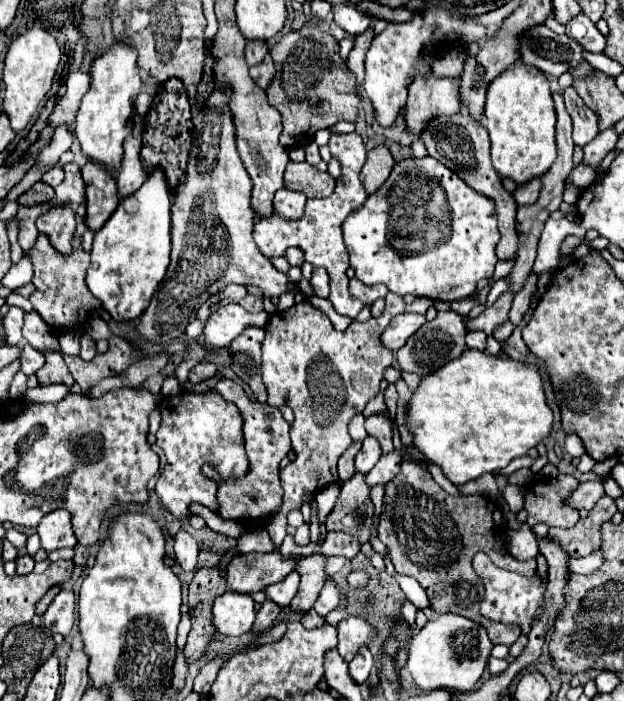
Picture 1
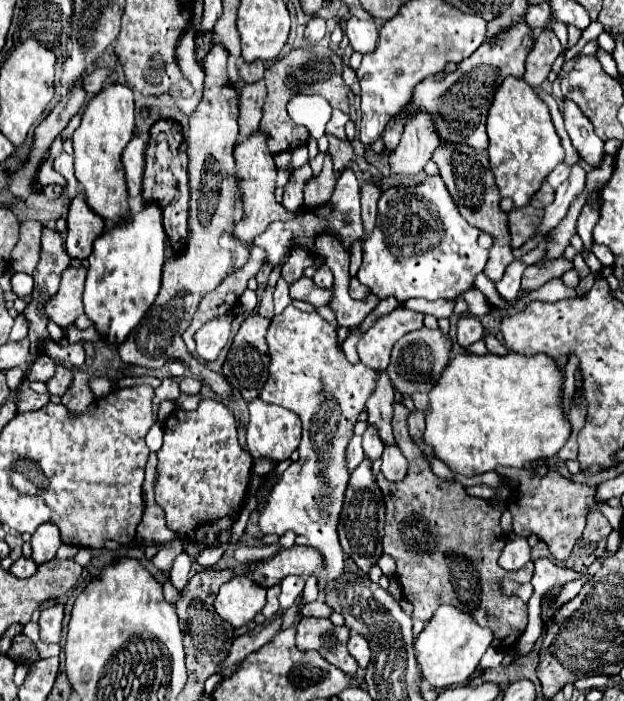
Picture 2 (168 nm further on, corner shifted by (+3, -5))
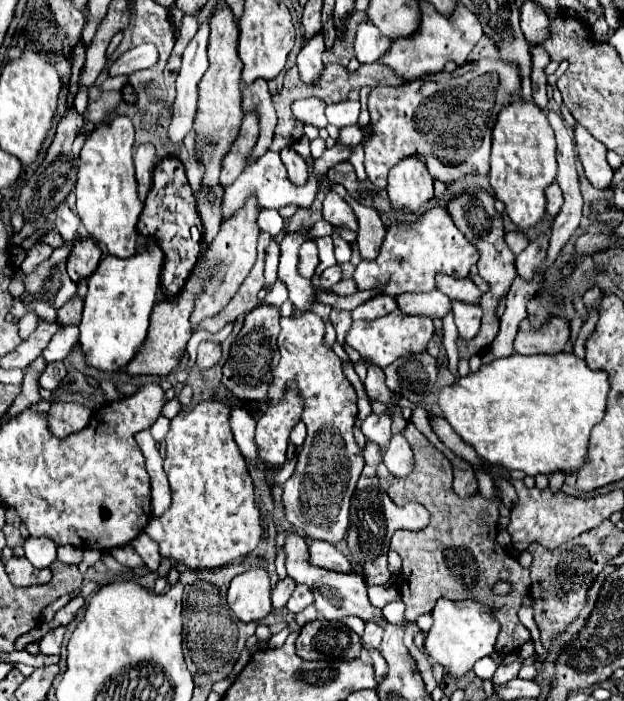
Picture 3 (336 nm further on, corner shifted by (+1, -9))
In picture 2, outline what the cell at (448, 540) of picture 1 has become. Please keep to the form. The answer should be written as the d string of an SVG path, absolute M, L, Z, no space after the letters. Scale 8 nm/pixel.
M396 403L392 427L396 445L410 463L406 477L398 483L384 479L382 473L376 477L386 503L386 535L382 545L384 553L396 559L396 581L402 587L404 599L414 607L414 619L430 621L440 603L450 603L468 611L478 625L494 631L492 647L510 651L528 625L528 607L516 597L500 597L496 585L502 577L528 583L534 575L534 563L526 563L518 571L504 571L498 565L506 541L500 527L502 511L486 499L470 497L460 483L434 475L430 463L408 435L408 415L410 411Z

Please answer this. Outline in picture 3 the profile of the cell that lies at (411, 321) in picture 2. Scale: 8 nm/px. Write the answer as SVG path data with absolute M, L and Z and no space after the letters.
M396 309L374 321L354 321L346 335L346 343L352 349L356 349L364 361L384 369L404 353L418 353L426 349L428 341L432 339L432 333L434 333L434 325L430 317L410 317Z

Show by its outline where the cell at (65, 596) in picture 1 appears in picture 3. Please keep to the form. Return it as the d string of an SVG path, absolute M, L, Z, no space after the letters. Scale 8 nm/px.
M54 627L50 629L40 641L38 641L38 647L40 647L40 653L44 655L58 655L60 653L60 645L62 645L62 637L64 637L64 627Z

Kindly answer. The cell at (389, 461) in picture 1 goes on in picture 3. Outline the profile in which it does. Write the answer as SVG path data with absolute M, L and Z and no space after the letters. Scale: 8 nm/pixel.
M394 435L390 439L390 445L384 453L384 465L396 477L406 477L412 471L412 467L414 467L412 449L402 435Z

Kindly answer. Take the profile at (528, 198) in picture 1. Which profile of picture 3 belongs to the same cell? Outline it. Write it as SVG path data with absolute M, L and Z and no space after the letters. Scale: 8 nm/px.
M552 183L546 189L546 213L548 215L556 215L562 207L562 191L558 187L558 183Z

